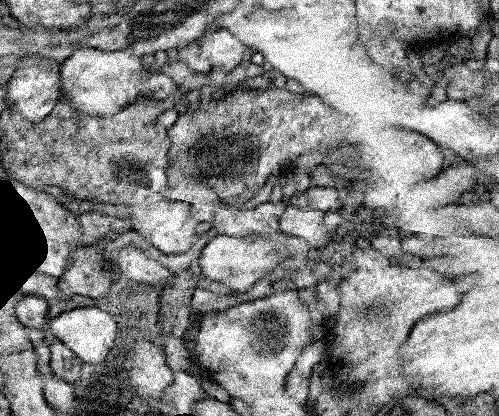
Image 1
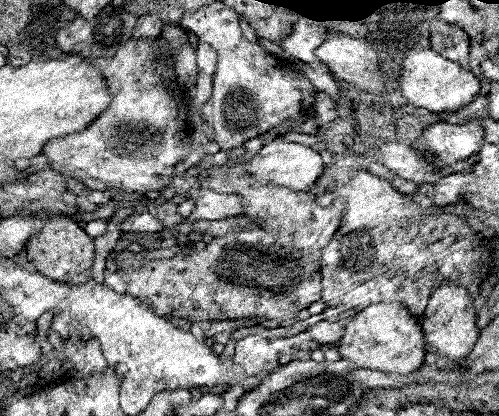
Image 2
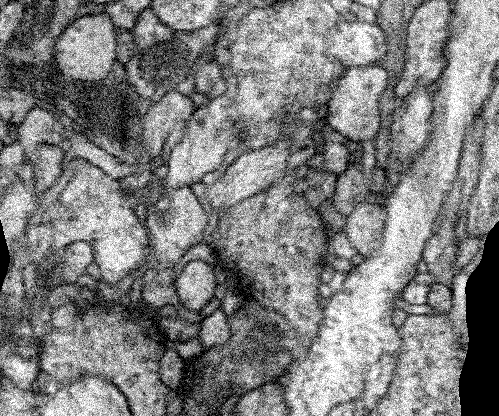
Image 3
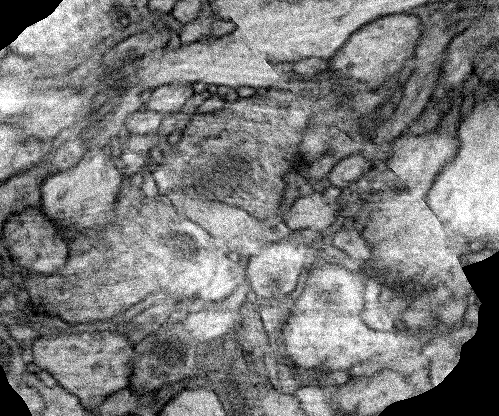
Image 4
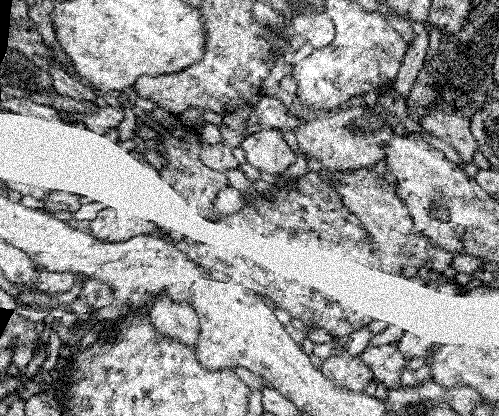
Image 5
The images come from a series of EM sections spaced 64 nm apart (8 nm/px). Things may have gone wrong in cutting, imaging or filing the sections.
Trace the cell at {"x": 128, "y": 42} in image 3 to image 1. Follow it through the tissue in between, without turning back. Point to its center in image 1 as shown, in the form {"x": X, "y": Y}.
{"x": 66, "y": 305}

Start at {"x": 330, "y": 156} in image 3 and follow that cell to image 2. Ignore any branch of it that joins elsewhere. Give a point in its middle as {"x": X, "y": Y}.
{"x": 326, "y": 332}

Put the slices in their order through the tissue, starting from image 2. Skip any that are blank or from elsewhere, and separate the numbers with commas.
2, 1, 4, 5, 3

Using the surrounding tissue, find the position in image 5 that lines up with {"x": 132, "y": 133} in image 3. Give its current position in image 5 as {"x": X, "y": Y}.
{"x": 439, "y": 98}

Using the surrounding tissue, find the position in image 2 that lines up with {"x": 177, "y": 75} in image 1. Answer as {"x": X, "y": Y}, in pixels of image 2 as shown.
{"x": 303, "y": 339}

